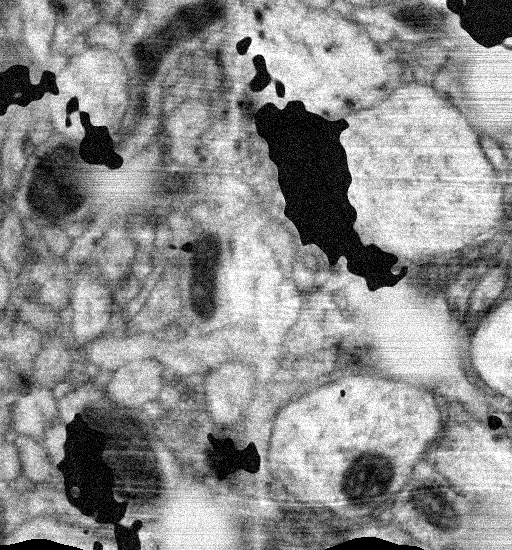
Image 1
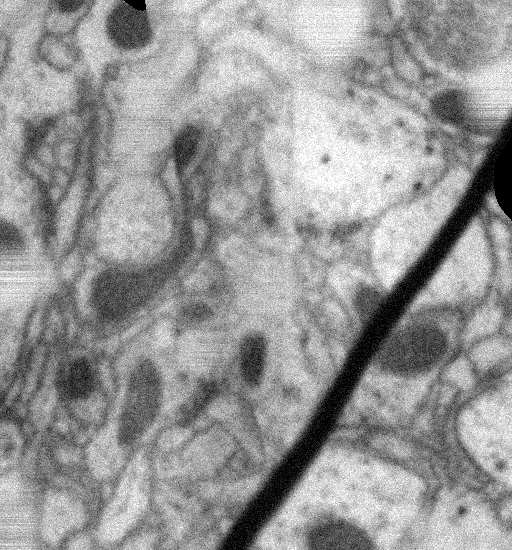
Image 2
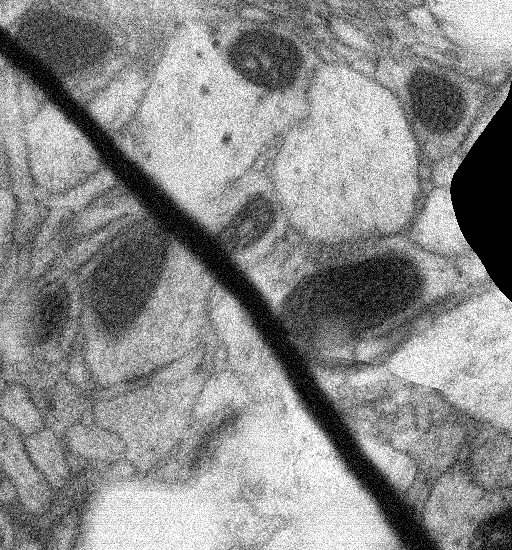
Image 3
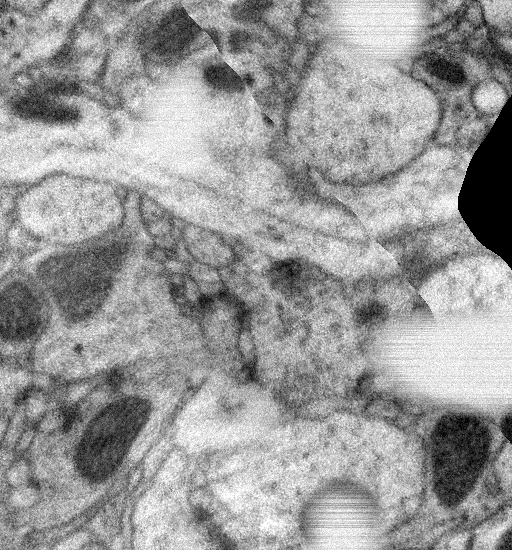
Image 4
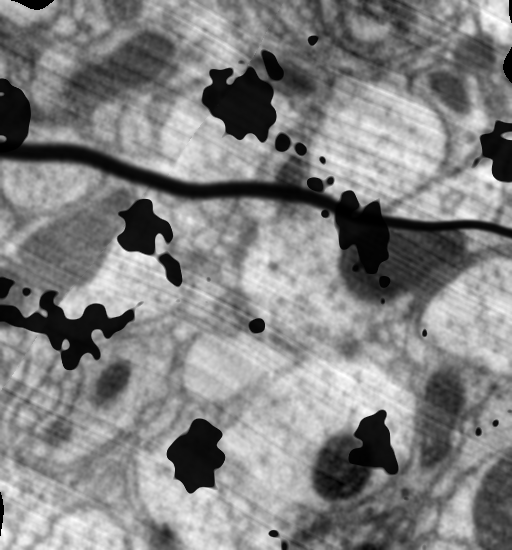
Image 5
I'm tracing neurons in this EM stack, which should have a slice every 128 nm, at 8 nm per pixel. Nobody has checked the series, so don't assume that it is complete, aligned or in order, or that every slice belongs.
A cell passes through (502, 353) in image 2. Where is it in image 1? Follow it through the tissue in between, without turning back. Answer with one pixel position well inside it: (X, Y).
(485, 297)

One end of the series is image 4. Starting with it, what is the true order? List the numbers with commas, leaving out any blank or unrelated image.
4, 5, 3, 2, 1

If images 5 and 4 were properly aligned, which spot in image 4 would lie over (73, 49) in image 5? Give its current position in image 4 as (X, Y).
(85, 42)

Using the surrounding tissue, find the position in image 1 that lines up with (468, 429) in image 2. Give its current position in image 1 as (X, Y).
(466, 340)

